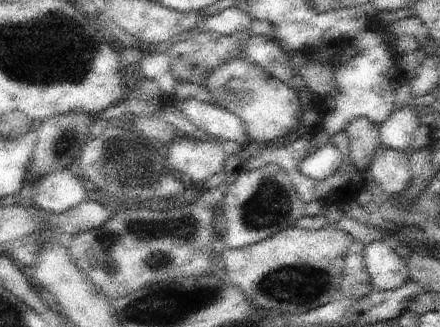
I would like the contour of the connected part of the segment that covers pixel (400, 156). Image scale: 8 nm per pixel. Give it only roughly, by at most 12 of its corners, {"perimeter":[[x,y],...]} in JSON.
{"perimeter":[[381,146],[368,169],[382,190],[401,198],[414,184],[404,151]]}

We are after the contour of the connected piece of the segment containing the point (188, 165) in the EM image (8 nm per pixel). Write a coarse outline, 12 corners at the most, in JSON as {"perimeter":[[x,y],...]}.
{"perimeter":[[180,136],[168,162],[192,182],[223,171],[228,157],[218,139]]}

